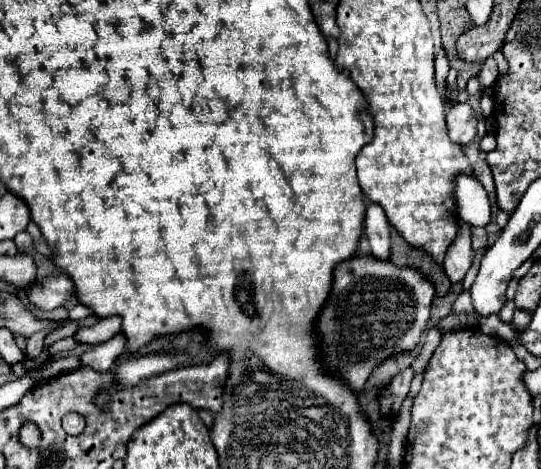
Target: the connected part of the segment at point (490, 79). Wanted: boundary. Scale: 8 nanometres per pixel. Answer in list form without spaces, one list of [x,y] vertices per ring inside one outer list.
[[[487,58],[485,62],[483,62],[483,68],[481,68],[481,72],[475,76],[477,80],[479,80],[479,84],[481,84],[481,88],[491,88],[493,86],[493,82],[495,82],[495,78],[497,78],[497,64],[495,64],[495,60],[493,58]]]

